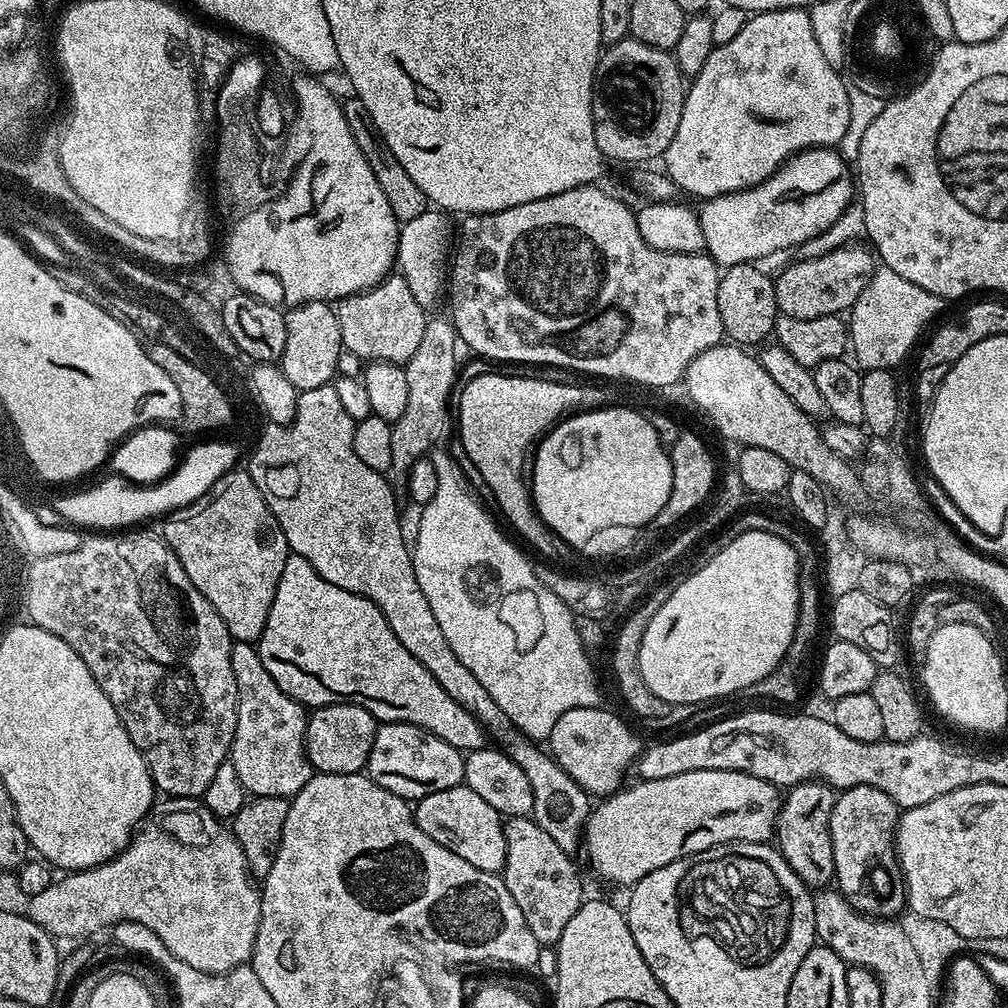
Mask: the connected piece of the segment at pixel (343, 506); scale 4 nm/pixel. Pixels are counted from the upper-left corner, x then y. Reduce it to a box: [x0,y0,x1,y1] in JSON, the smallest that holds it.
[246,383,513,733]

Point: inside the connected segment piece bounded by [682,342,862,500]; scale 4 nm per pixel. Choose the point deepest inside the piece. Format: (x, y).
(746, 405)

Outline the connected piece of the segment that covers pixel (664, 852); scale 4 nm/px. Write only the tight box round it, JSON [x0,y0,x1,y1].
[583,770,782,884]

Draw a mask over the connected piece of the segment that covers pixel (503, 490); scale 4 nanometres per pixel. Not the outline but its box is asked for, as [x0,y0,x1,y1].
[458,370,603,562]

